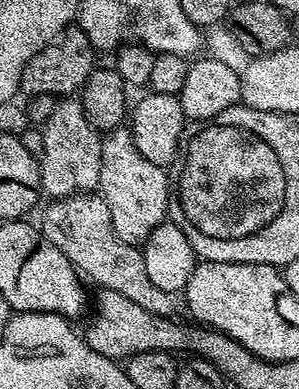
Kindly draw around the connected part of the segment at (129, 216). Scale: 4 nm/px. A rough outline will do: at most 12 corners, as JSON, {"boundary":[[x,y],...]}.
{"boundary":[[131,129],[103,135],[98,190],[114,232],[143,247],[168,218],[169,171]]}

